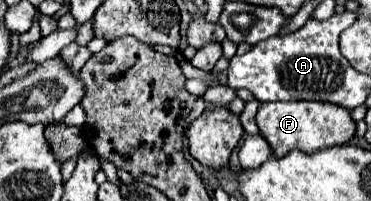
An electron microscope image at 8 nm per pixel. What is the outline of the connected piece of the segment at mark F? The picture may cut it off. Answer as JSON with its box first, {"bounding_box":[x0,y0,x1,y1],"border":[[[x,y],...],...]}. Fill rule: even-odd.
{"bounding_box":[257,101,355,157],"border":[[[291,101],[291,103],[261,103],[257,111],[259,133],[267,139],[273,157],[285,157],[293,149],[313,153],[333,145],[345,145],[355,135],[355,121],[345,107],[321,101]]]}

